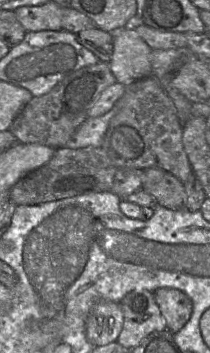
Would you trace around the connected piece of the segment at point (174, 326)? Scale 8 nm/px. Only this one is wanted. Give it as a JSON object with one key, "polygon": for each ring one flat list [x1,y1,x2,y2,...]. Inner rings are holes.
{"polygon":[[158,288,153,293,166,321,167,329,174,333,180,331,192,315,193,302,191,298,175,288]]}

